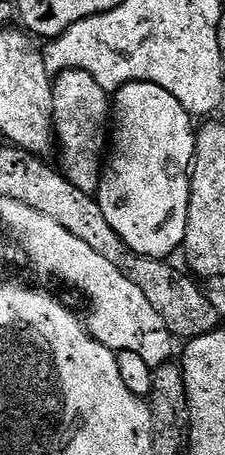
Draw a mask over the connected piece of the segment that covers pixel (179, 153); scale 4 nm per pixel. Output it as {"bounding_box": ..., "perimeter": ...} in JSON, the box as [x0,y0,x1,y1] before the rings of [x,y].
{"bounding_box":[96,83,196,261],"perimeter":[[[130,83],[113,94],[112,128],[96,200],[108,227],[138,257],[160,261],[183,248],[196,140],[190,121],[185,107],[155,85]]]}

